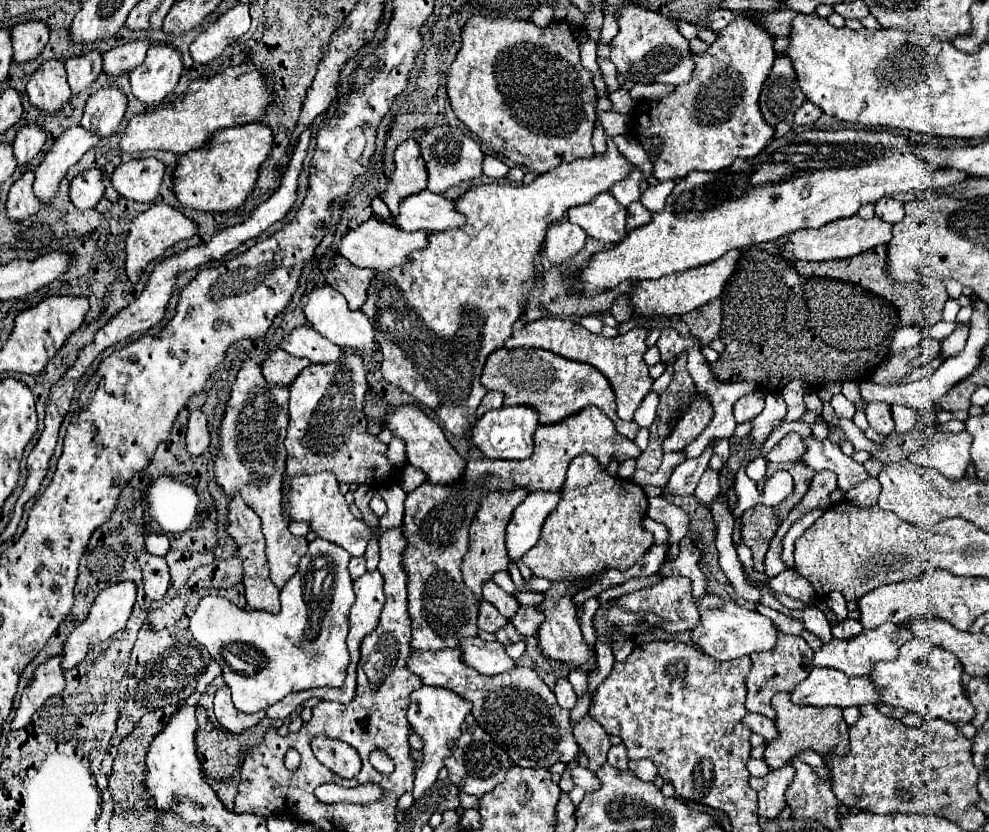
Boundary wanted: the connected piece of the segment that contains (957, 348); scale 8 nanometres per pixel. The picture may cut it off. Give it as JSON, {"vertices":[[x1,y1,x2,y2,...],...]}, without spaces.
{"vertices":[[969,322,959,324,959,328,955,328,955,330,943,340,943,346,941,346,943,356,949,358,949,356,955,356,957,352,961,352,963,346,965,346,967,334,969,334]]}

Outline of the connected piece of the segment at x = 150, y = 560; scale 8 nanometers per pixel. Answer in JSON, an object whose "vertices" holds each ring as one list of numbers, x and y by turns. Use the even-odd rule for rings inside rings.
{"vertices":[[141,554,139,558,141,570,143,570,143,582,145,582,145,594,151,600,161,600,167,594,169,588,169,566,163,556,155,554]]}

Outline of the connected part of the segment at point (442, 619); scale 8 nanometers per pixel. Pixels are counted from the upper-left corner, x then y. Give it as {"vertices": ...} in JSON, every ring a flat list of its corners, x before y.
{"vertices":[[587,406,585,410,579,410,577,414,571,414,569,418,563,418,561,422,539,426,535,432,535,450,527,460,469,460,465,470,465,480,453,486,433,486,429,482,421,484,413,492,407,494,405,500,405,518,403,518,403,536,407,540,407,546,401,554,403,568,407,572,407,590,409,590,409,616,413,622,413,650,445,650,445,648,461,648,461,638,465,636,477,636,477,614,481,600,473,598,473,592,467,590,463,578,461,578,461,562,463,556,469,552,467,548,467,530,469,524,475,518,475,512,479,510,481,492,499,488,509,490,513,484,521,484,525,488,533,490,559,490,565,482,565,472,569,468,569,462,579,454,591,454,595,456,603,468,607,468,611,456,617,456,619,460,629,460,639,456,639,448,625,436,617,434,613,422,601,414,595,406]]}

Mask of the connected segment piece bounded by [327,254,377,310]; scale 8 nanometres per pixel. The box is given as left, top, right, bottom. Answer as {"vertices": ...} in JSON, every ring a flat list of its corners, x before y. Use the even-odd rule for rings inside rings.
{"vertices":[[335,256,335,266,327,274,327,282,339,290,351,310,357,310,365,304,365,294,370,282,377,275,377,271,368,268,355,268,347,258]]}

